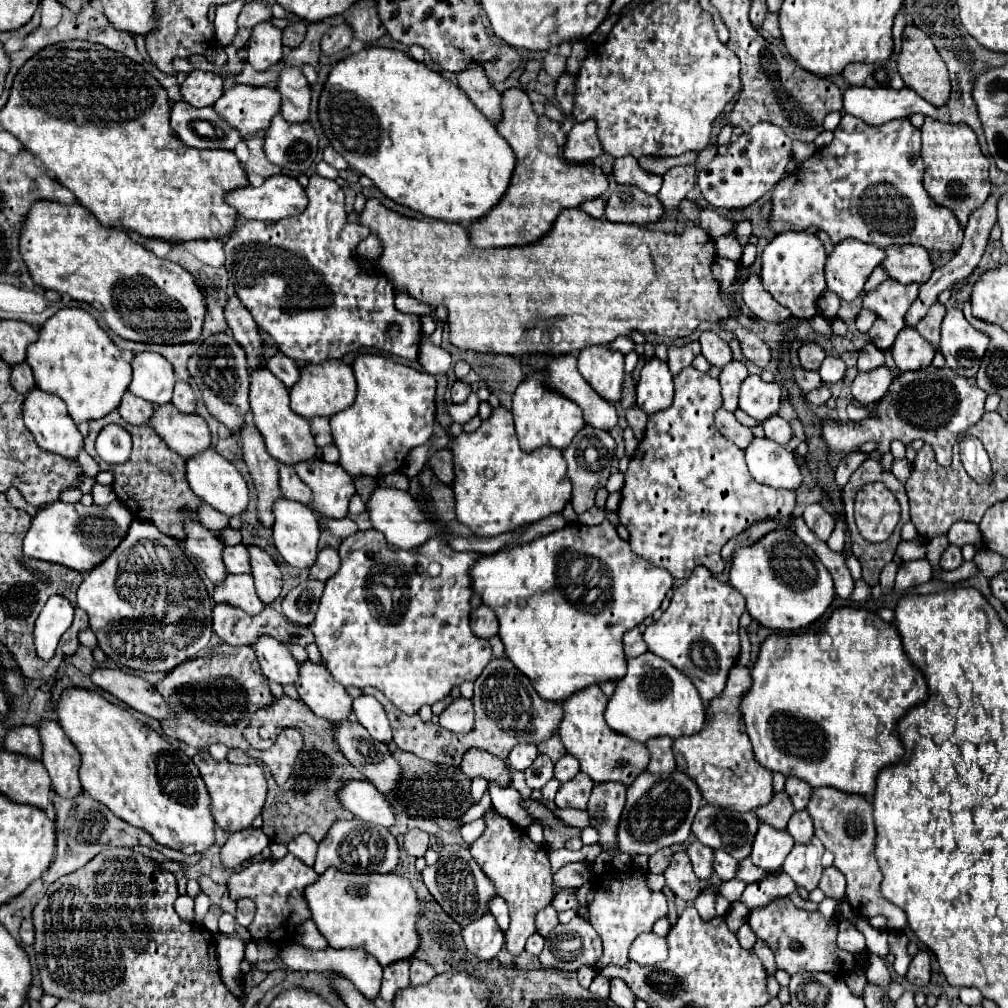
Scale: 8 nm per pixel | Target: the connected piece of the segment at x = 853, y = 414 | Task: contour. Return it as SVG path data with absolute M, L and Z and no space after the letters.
M856 405L848 407L848 415L852 421L862 421L864 417L870 417L872 411L874 411L874 405L872 407L856 407Z

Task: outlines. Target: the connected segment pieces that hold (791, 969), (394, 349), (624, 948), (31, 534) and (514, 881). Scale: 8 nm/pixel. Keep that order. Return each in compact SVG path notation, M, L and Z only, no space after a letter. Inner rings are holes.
M778 897L766 907L754 909L748 917L748 925L760 937L774 953L778 969L796 975L802 971L824 971L824 973L836 973L846 975L854 971L860 965L860 955L852 955L842 951L836 945L836 933L838 933L838 919L826 919L820 911L802 911L794 907L794 903L788 897Z
M314 173L306 193L310 203L302 215L280 221L244 221L234 229L224 243L230 287L252 313L258 327L270 333L278 343L278 349L290 359L324 363L328 359L342 359L346 353L358 351L360 347L376 347L408 361L416 361L422 339L420 317L400 313L394 307L394 285L388 277L378 273L378 269L368 273L358 263L356 247L368 237L370 229L346 221L344 191L336 181L328 181ZM390 325L398 325L398 333L394 337L388 335Z
M610 867L608 871L594 873L592 877L592 887L594 887L594 899L588 905L590 911L590 925L598 931L604 951L602 957L596 961L596 969L604 969L608 965L624 965L628 961L628 949L632 941L644 933L652 931L654 923L660 917L666 917L668 913L668 903L662 891L652 891L646 883L646 871L640 869L626 869L626 871L616 871Z
M112 501L110 505L84 507L82 503L52 503L52 507L44 507L32 519L32 525L24 537L24 555L36 557L42 561L58 563L70 567L74 571L86 573L100 565L126 537L134 515L120 501Z
M492 809L486 811L484 819L486 831L478 841L470 845L470 851L482 871L494 881L498 895L508 903L510 929L506 933L506 947L512 955L518 955L524 951L526 939L536 933L536 913L552 901L552 869L544 845L532 843L522 829L514 827L510 821L506 821Z

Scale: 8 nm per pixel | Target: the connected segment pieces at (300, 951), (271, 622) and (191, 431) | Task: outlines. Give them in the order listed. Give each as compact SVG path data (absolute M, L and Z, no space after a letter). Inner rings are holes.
M292 943L292 945L286 945L280 949L280 959L284 965L288 965L290 969L296 969L296 971L318 971L318 973L336 971L336 973L348 977L368 999L376 999L380 993L382 967L364 949L332 949L332 947L328 947L322 951L312 951L300 943Z
M224 603L216 605L214 607L214 631L228 645L252 645L262 635L270 635L270 637L278 639L280 643L296 643L296 645L302 645L302 647L314 643L314 635L312 635L312 631L308 627L300 627L300 625L288 621L284 615L274 611L270 605L266 605L264 611L260 615L256 615L256 617L244 615L244 611L240 611L236 607L228 607Z
M172 403L156 405L150 425L168 447L184 459L192 459L212 447L212 435L206 421L200 415L180 415Z

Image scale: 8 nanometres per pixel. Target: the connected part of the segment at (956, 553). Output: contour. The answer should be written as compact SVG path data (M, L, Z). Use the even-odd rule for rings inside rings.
M950 545L950 547L944 551L944 555L942 555L942 559L940 559L938 565L940 565L942 571L954 571L954 569L958 569L958 567L962 565L962 553L960 553L960 547Z

